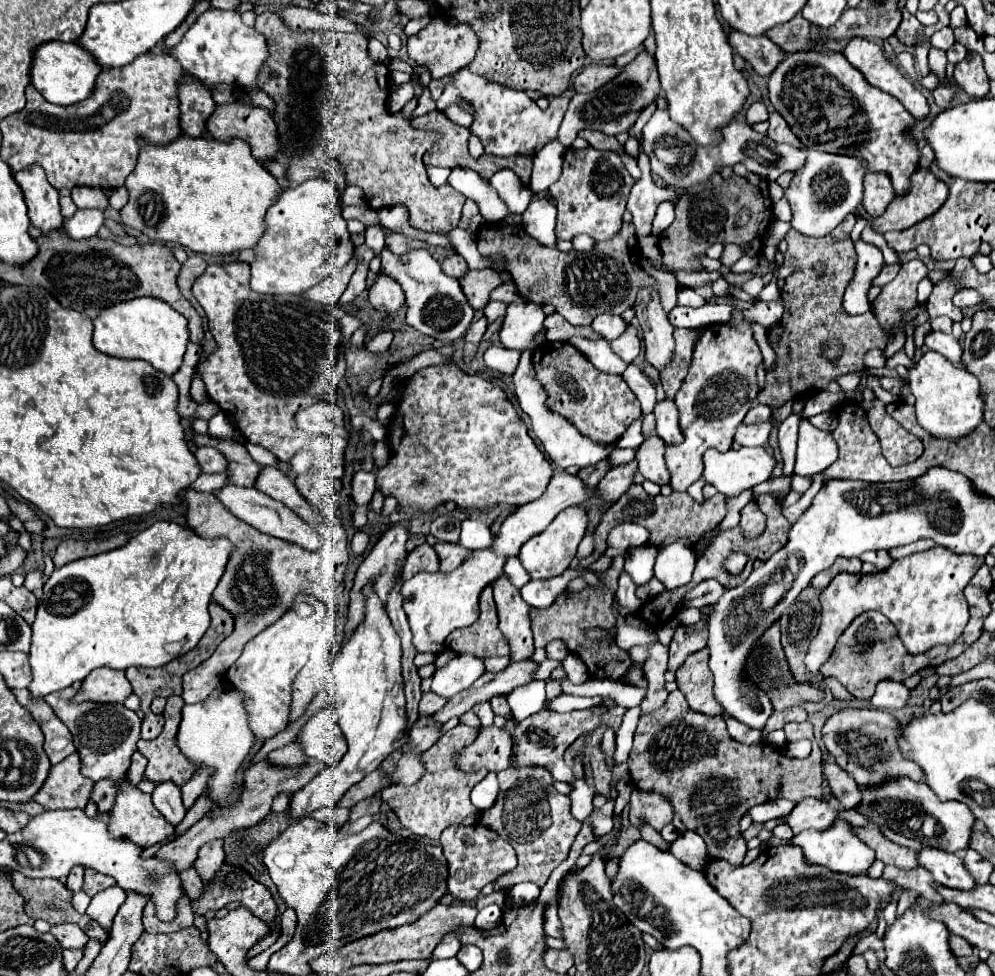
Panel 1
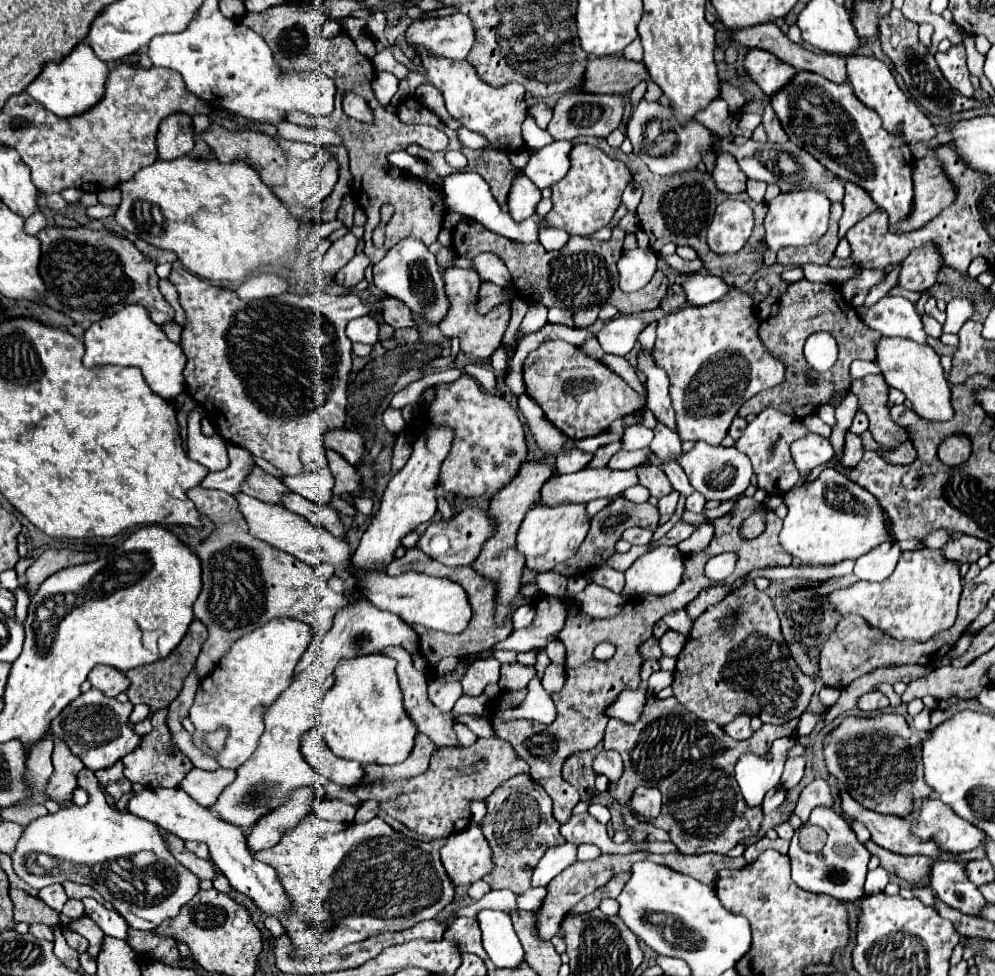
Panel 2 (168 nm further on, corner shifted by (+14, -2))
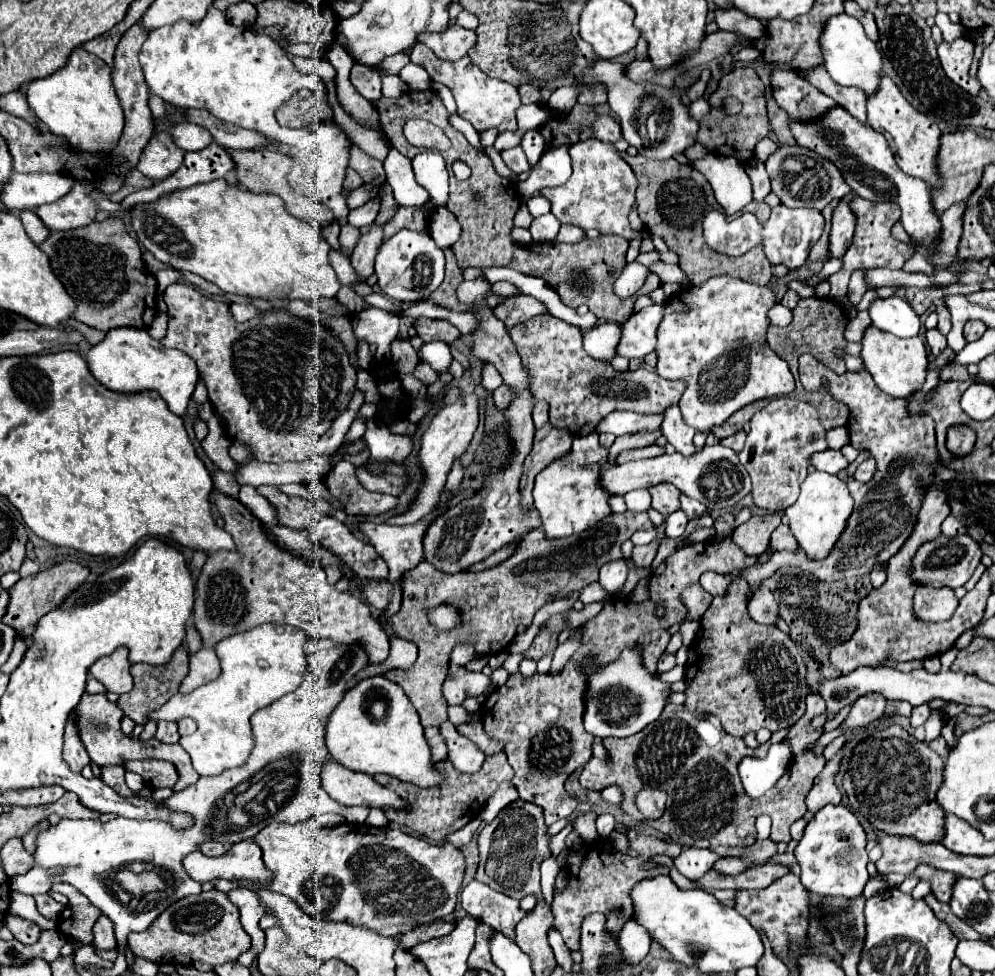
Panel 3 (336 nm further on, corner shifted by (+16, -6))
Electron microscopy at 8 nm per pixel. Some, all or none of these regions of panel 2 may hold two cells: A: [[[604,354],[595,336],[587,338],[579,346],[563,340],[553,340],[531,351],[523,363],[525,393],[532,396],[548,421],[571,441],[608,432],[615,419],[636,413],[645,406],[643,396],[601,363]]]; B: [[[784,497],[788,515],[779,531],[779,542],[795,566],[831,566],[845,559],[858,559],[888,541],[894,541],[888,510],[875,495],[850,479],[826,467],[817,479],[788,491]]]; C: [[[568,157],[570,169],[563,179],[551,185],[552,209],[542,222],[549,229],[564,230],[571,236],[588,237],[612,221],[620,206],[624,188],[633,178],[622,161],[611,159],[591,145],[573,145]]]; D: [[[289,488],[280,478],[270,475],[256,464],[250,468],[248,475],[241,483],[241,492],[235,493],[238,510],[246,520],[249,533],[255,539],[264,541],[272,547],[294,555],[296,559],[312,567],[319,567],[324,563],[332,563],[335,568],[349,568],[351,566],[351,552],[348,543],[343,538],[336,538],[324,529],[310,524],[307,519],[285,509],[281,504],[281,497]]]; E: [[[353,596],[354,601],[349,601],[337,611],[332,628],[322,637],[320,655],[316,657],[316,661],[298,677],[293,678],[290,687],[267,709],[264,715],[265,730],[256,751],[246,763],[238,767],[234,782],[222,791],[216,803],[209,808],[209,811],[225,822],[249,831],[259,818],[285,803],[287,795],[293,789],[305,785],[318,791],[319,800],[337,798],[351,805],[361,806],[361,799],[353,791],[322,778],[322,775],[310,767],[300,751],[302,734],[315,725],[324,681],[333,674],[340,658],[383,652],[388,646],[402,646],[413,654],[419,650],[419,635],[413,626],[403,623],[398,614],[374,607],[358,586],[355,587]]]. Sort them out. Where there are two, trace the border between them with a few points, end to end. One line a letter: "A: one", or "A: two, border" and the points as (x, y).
A: two, border (577, 346), (587, 357), (600, 361)
B: one
C: one
D: two, border (241, 492), (254, 496), (259, 500), (280, 504)
E: one

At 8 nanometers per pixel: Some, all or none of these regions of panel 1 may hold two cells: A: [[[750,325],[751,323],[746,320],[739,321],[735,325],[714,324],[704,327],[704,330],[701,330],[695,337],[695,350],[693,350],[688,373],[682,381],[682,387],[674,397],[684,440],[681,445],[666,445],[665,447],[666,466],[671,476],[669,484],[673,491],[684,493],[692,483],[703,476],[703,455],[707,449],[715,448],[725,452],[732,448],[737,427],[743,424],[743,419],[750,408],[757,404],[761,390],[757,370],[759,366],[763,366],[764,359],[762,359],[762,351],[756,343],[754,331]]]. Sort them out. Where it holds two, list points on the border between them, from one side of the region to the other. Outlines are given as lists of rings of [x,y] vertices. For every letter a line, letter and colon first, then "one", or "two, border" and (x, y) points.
A: one

